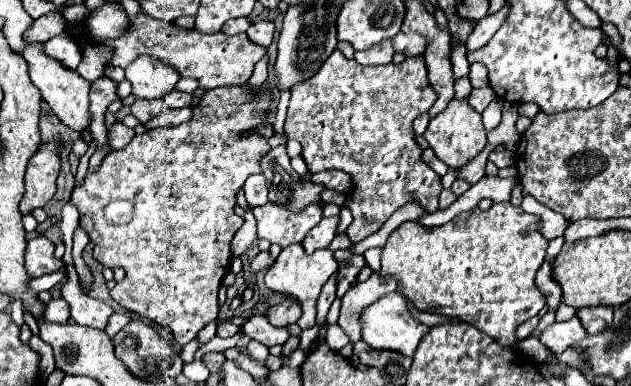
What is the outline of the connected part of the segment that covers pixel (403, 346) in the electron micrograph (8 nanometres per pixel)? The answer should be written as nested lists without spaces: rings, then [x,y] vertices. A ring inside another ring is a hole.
[[[392,292],[388,296],[380,298],[372,306],[368,306],[362,314],[362,340],[368,342],[374,350],[394,350],[394,352],[400,352],[400,354],[412,358],[420,340],[428,332],[430,332],[430,326],[412,318],[412,314],[406,306],[406,298],[398,292]]]

